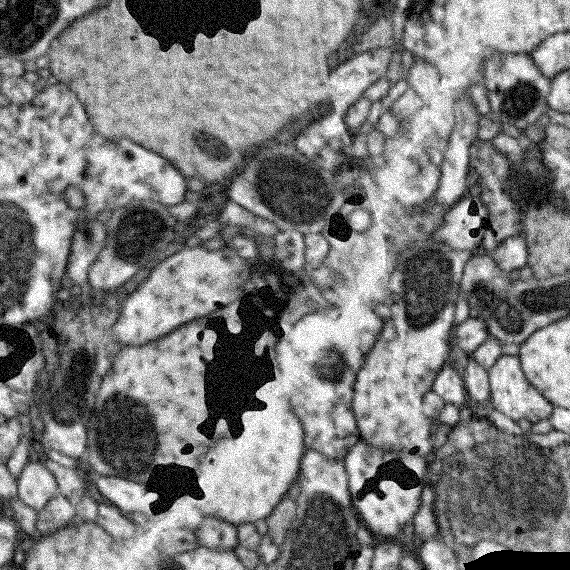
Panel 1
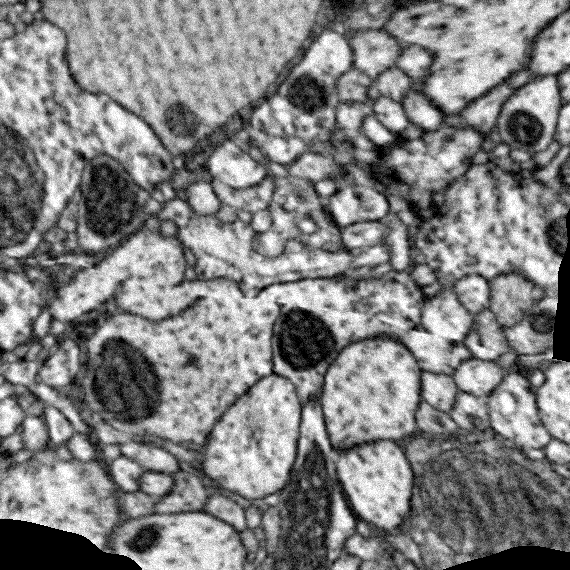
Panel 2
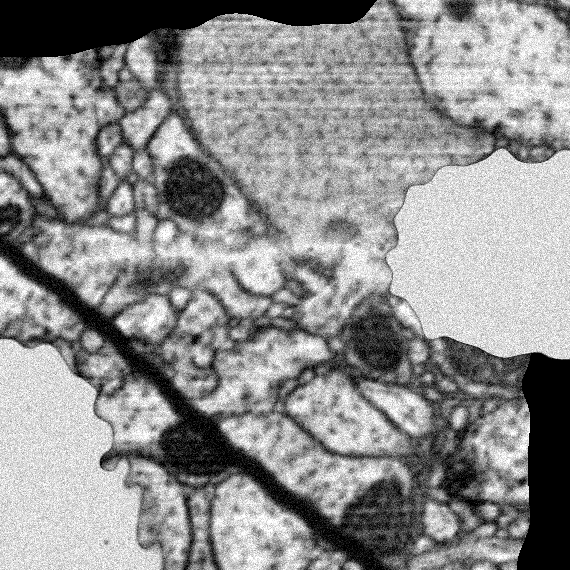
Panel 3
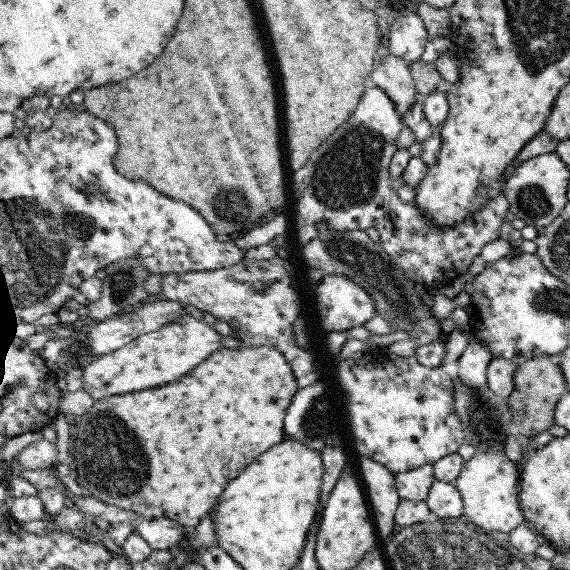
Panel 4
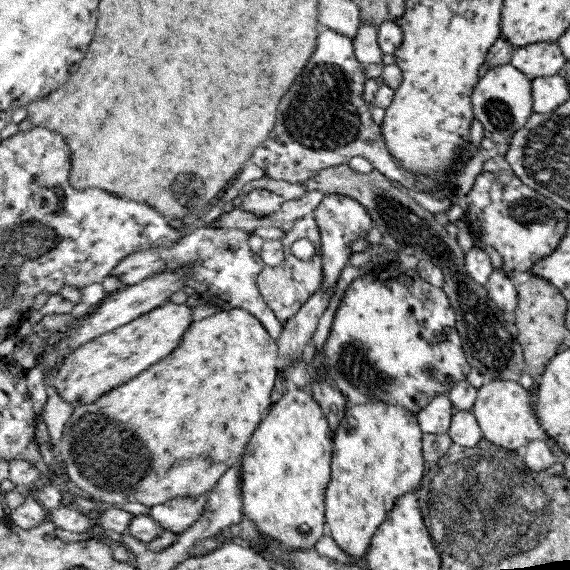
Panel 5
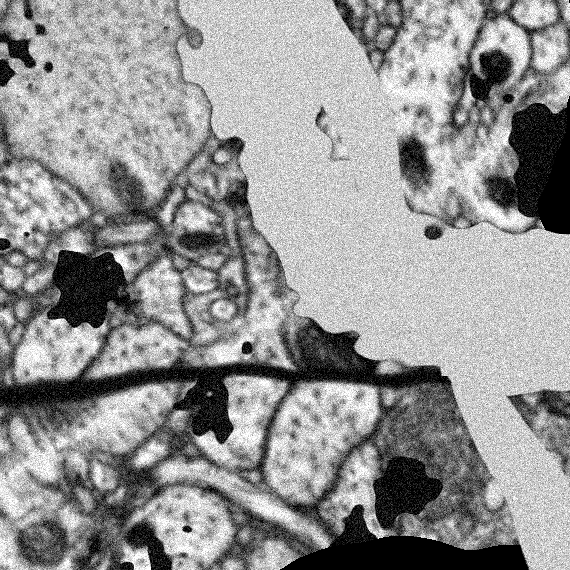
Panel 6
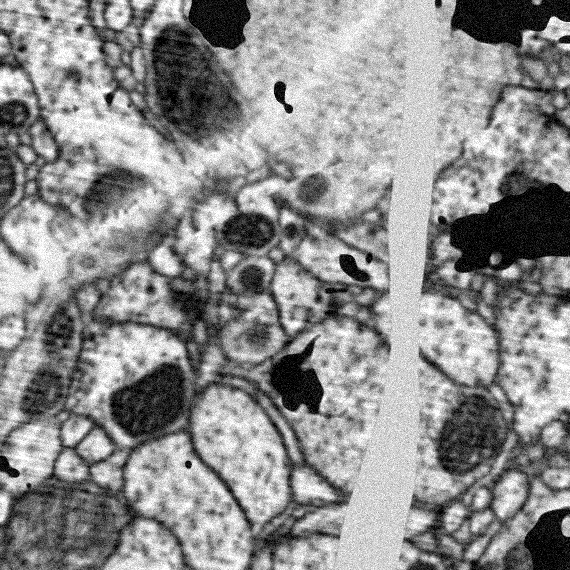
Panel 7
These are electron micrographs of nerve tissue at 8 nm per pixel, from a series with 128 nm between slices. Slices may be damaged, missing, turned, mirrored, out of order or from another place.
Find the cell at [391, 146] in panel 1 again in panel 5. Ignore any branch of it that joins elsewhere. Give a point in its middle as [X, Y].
[343, 220]

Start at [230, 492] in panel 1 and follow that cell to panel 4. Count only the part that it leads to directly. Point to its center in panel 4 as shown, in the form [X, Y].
[264, 521]

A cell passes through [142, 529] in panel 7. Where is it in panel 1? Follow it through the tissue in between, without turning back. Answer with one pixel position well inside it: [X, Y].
[387, 486]

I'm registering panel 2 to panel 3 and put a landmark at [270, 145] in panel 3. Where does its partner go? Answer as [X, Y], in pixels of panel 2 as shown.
[245, 41]

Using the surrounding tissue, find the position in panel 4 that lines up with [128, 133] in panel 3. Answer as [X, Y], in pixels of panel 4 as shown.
[414, 115]

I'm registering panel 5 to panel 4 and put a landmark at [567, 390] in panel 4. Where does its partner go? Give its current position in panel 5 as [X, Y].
[562, 296]

